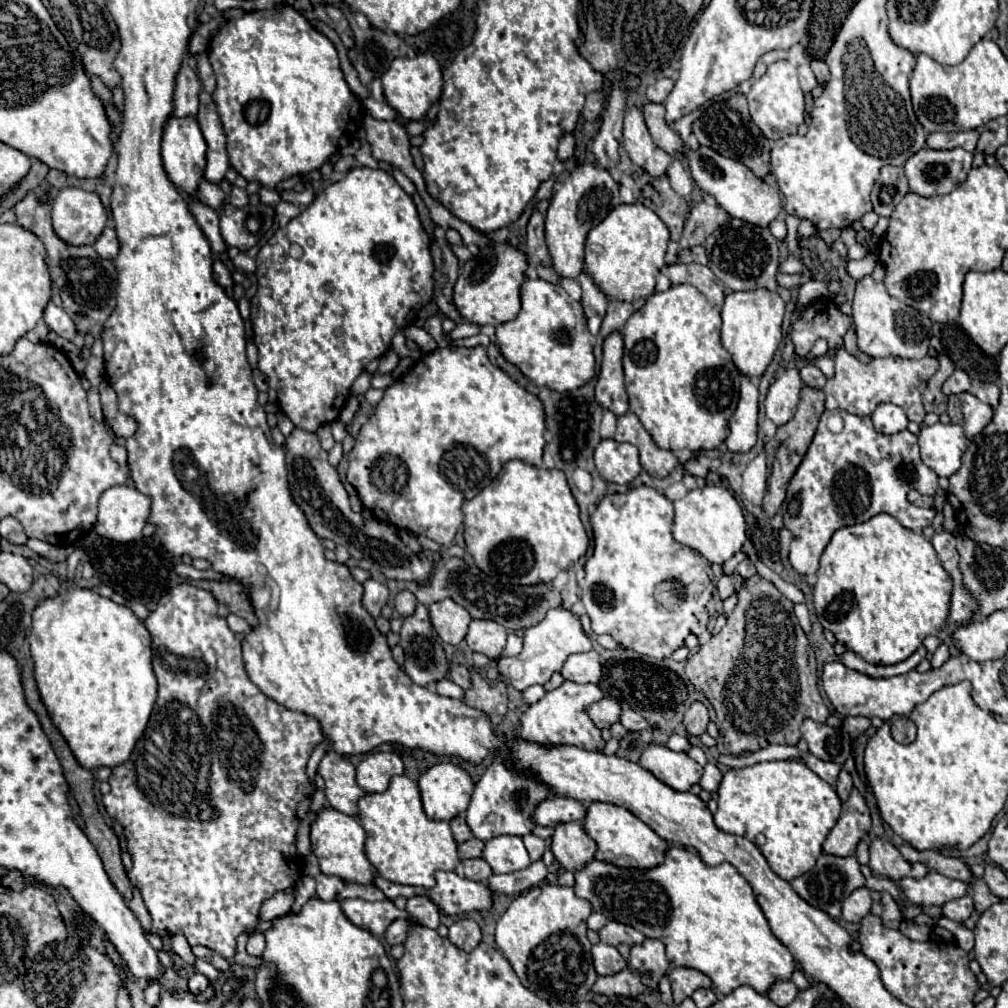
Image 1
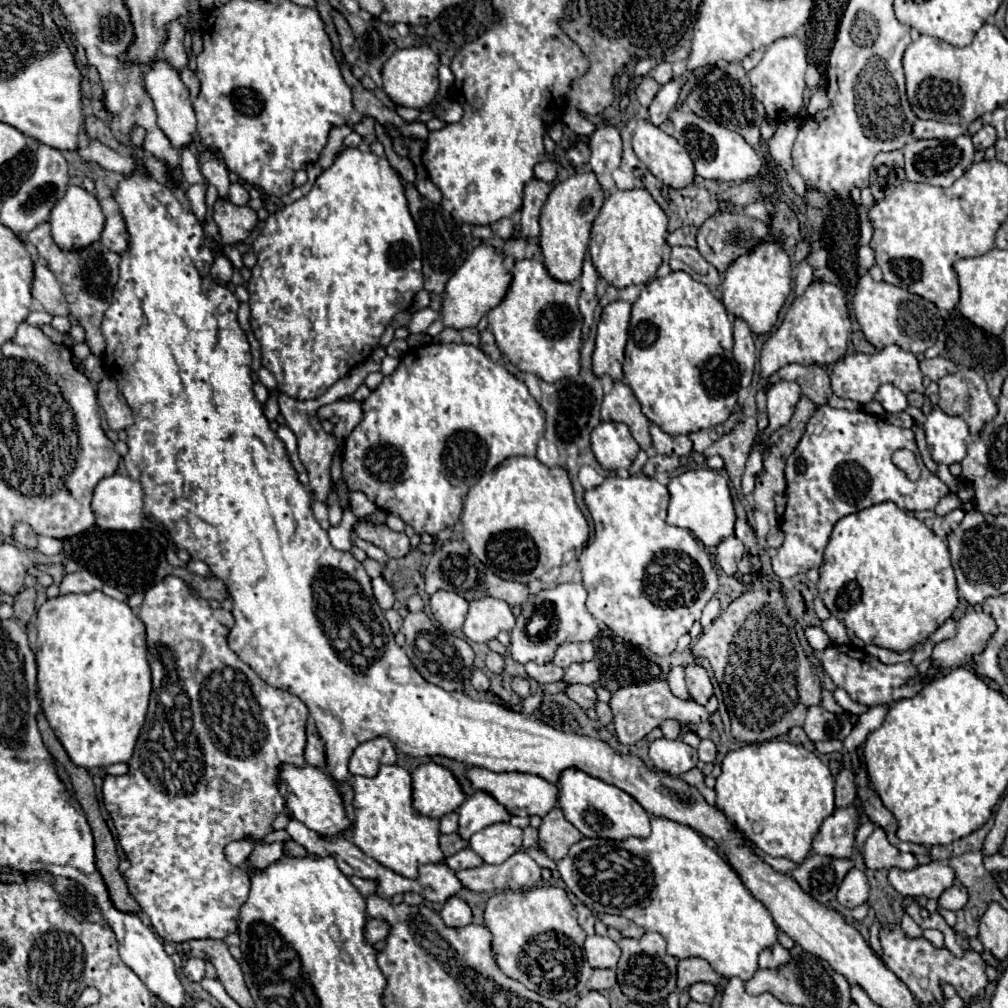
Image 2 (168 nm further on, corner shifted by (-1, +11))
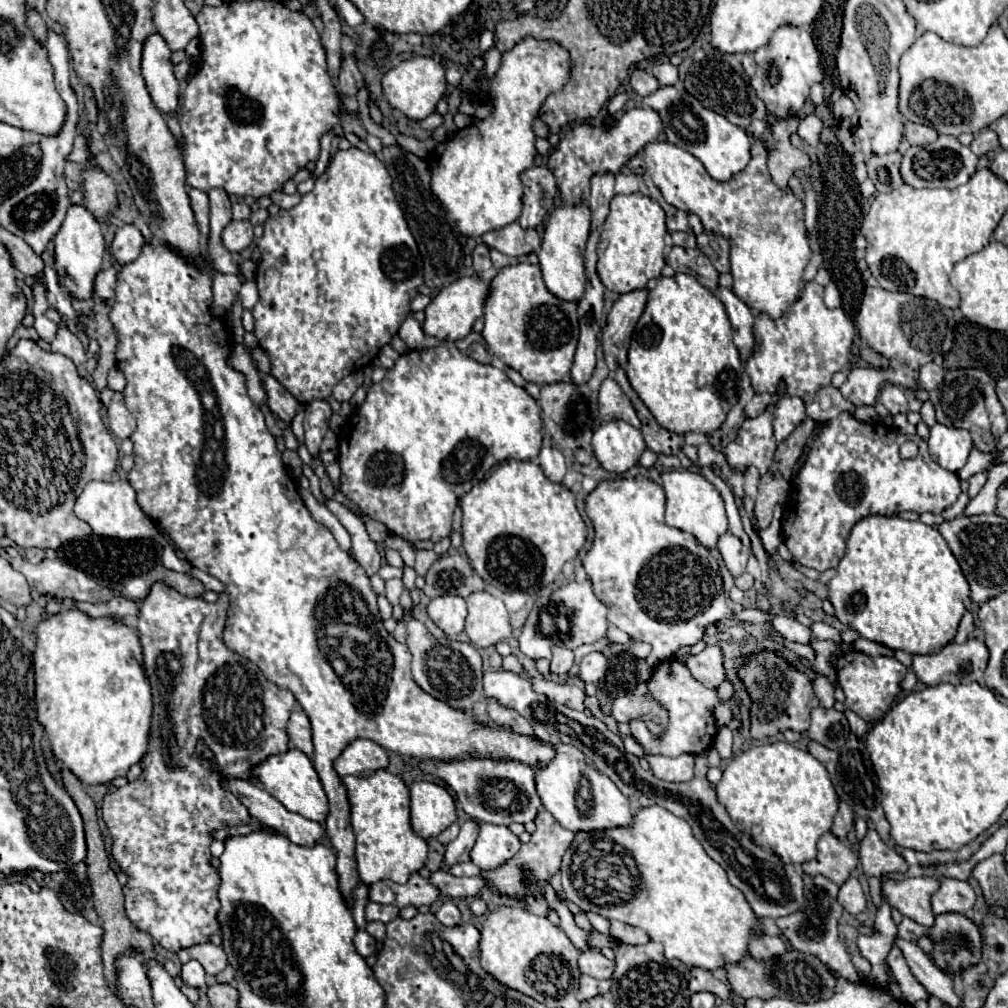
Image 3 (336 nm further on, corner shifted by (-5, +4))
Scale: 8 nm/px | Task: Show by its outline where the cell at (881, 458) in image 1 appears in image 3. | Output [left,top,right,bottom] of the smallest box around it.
[784,411,960,571]

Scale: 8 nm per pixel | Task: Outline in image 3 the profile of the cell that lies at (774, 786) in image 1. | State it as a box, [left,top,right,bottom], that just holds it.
[716,741,838,865]

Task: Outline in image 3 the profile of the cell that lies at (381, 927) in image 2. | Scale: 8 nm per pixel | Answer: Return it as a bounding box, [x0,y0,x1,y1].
[354,931,376,957]

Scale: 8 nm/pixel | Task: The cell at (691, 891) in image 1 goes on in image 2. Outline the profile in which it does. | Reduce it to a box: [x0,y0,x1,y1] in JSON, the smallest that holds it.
[558,818,778,982]

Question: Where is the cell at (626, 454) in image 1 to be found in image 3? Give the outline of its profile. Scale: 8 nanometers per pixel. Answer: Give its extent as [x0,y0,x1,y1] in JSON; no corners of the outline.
[592,419,646,473]

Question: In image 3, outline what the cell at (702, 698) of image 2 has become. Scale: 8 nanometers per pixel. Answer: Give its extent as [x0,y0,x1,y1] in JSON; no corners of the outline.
[686,643,726,689]

